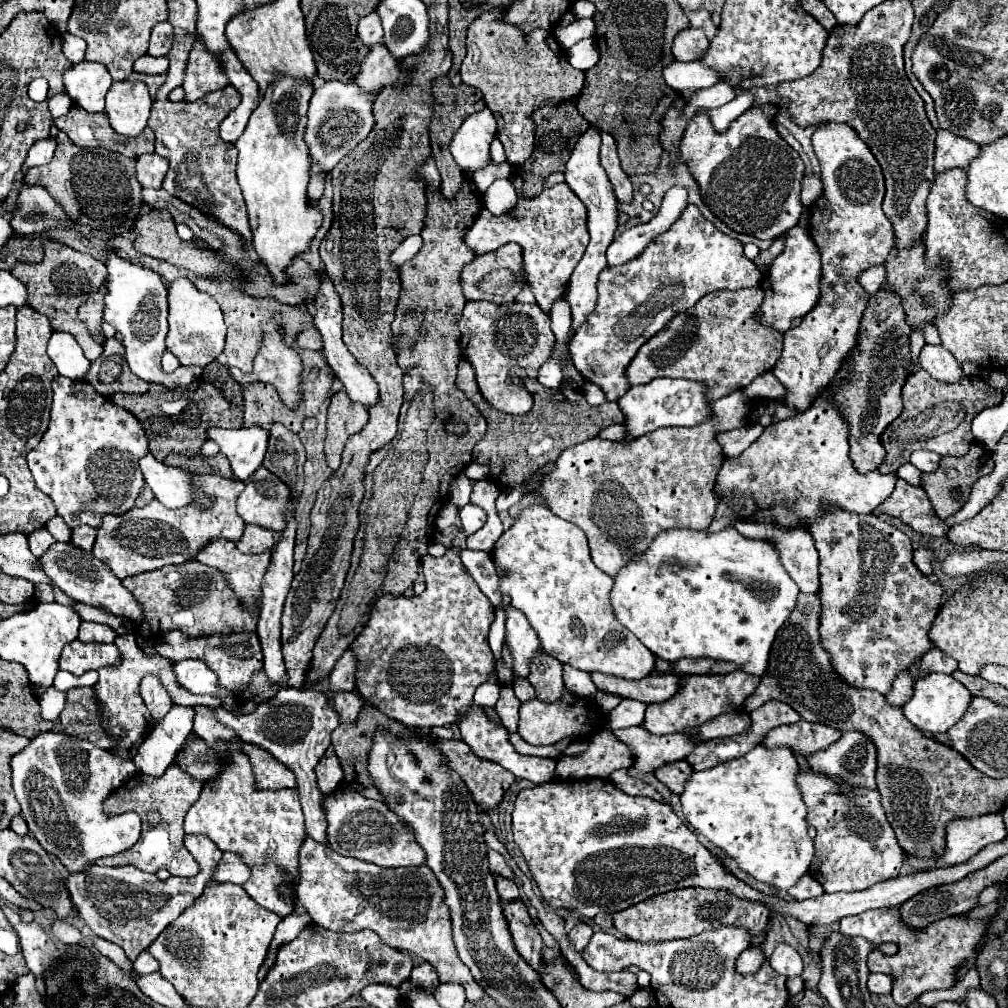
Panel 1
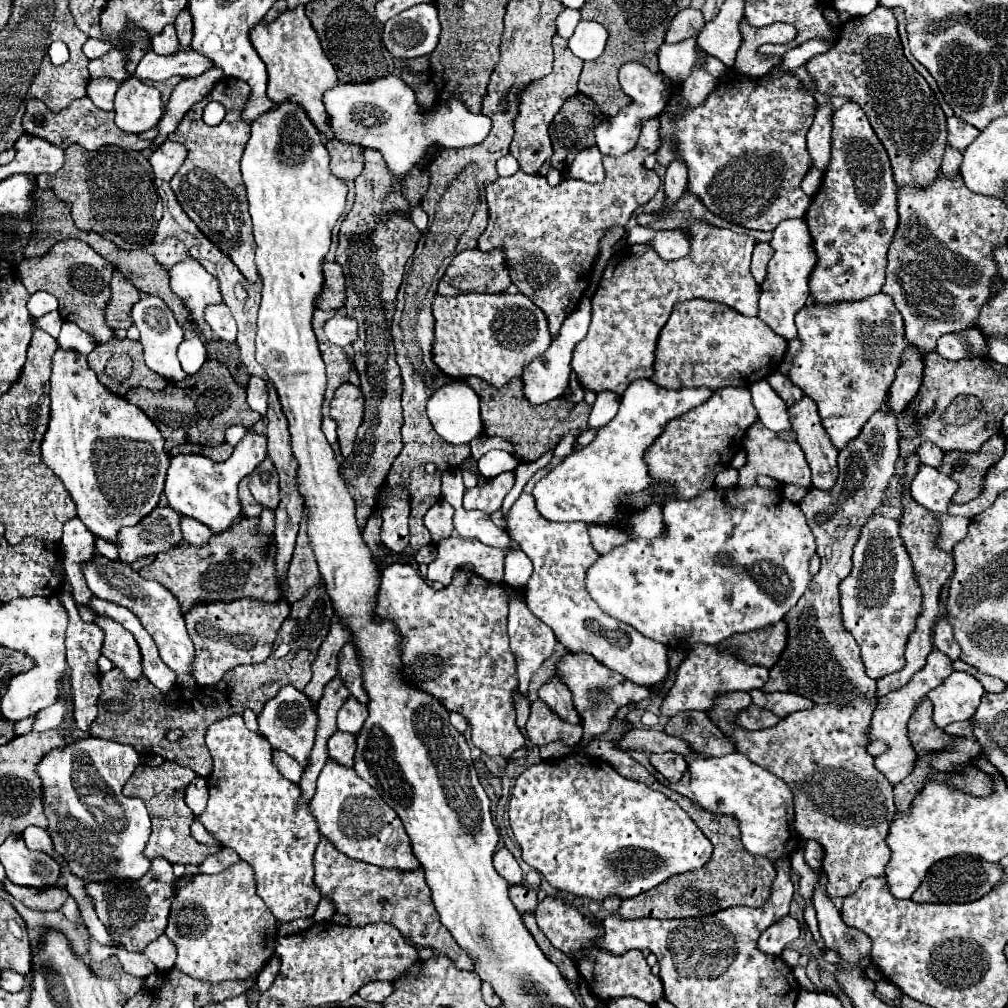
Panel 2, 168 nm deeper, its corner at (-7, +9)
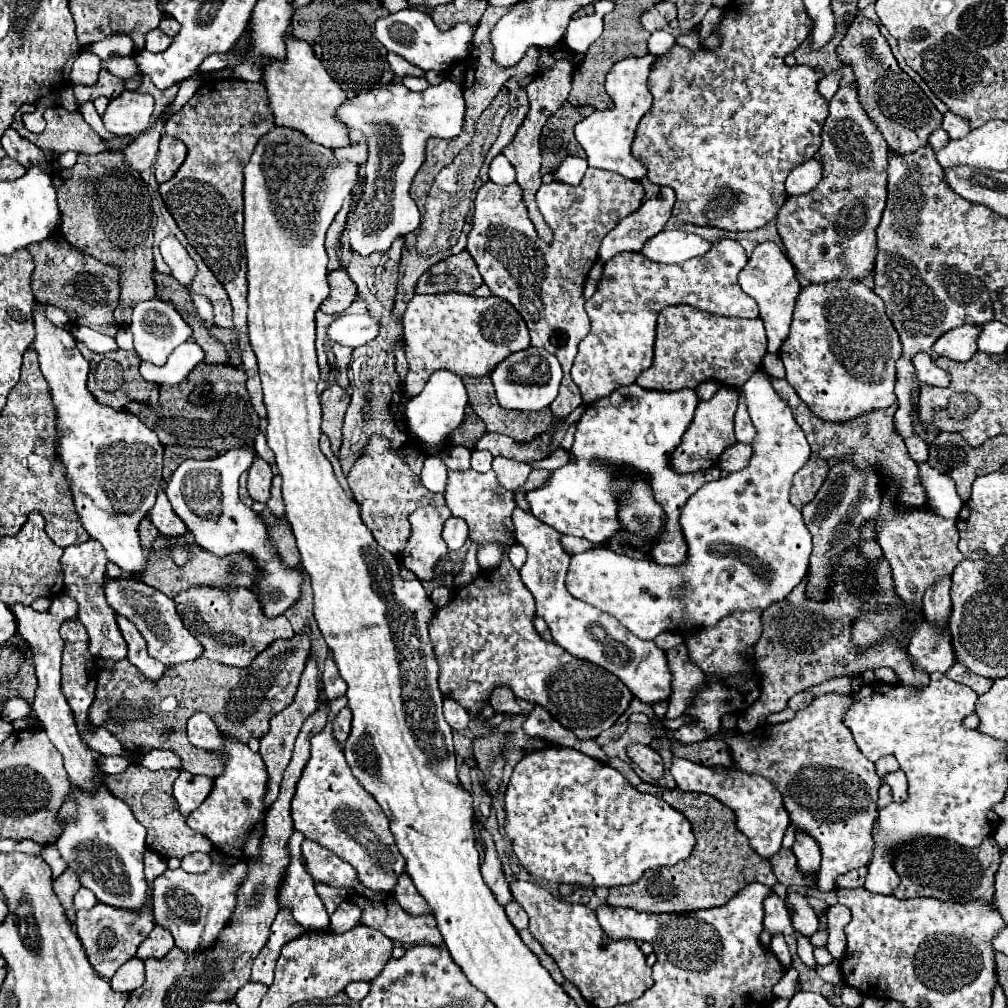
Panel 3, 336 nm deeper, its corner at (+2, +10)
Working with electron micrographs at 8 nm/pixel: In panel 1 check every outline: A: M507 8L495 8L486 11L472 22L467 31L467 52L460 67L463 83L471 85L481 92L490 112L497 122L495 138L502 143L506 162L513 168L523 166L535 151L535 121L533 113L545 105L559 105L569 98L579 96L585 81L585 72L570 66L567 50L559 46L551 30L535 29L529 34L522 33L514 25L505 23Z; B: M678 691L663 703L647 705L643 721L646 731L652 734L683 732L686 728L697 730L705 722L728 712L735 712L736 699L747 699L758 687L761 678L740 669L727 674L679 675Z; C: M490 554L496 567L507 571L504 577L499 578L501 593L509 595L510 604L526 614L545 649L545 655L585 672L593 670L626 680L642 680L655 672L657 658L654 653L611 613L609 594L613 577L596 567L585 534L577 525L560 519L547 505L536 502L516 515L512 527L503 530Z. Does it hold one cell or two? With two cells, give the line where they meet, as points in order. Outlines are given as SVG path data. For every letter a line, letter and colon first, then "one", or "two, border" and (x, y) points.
A: one
B: one
C: one

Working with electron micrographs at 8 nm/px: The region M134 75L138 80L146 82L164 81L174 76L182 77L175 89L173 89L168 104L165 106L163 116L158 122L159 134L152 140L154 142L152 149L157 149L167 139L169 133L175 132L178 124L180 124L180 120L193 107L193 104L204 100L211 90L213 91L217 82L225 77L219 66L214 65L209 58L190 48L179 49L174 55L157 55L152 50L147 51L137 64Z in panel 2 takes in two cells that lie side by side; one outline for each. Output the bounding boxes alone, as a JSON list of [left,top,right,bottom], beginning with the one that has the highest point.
[[134,49,214,82],[152,65,224,149]]

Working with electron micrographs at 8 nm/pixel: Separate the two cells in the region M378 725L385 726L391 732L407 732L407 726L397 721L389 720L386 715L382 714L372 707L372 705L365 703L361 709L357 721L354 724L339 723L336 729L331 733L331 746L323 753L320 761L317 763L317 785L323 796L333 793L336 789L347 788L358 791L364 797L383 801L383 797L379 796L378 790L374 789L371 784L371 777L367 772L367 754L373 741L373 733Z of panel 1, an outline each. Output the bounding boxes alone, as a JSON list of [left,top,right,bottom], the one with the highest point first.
[[331,703,407,801],[316,746,344,796]]

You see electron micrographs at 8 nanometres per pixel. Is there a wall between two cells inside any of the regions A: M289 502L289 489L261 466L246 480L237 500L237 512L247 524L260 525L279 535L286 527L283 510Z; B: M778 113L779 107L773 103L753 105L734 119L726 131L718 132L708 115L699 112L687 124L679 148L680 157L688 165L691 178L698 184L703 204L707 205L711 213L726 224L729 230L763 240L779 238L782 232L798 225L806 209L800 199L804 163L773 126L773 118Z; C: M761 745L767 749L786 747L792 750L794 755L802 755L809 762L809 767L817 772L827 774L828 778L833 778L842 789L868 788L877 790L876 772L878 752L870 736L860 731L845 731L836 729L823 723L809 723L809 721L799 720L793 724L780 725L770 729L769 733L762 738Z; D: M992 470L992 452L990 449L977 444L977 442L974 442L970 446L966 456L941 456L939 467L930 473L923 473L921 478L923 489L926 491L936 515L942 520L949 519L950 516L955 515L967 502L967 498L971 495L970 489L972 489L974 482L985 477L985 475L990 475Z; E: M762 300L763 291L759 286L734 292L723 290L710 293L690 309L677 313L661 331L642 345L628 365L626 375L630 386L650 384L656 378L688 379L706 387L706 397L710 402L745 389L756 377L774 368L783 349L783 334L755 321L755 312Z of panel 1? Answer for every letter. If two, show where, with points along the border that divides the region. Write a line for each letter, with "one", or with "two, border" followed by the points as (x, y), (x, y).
A: one
B: one
C: two, border (843, 732), (839, 739), (828, 747), (817, 751), (808, 760)
D: one
E: one

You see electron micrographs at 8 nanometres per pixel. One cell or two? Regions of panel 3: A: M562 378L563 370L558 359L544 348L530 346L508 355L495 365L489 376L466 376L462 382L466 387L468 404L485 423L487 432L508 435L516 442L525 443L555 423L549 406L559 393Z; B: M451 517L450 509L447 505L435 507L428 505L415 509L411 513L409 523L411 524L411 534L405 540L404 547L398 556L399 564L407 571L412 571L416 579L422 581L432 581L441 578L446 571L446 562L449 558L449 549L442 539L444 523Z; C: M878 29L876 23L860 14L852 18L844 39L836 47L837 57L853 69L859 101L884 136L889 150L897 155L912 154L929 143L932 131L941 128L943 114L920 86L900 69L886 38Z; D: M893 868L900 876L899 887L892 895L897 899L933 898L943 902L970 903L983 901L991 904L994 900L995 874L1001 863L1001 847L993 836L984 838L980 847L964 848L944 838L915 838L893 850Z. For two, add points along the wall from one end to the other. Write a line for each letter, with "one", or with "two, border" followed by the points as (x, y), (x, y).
A: two, border (489, 376), (495, 398), (501, 406), (528, 411), (539, 410), (544, 407), (548, 408)
B: one
C: one
D: one

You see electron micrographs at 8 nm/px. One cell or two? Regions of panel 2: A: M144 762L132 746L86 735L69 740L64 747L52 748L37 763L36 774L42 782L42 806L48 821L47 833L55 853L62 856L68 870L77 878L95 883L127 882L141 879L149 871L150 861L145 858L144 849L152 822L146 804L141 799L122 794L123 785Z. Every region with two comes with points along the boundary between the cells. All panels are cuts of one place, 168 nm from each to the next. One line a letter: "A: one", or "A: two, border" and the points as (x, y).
A: one

